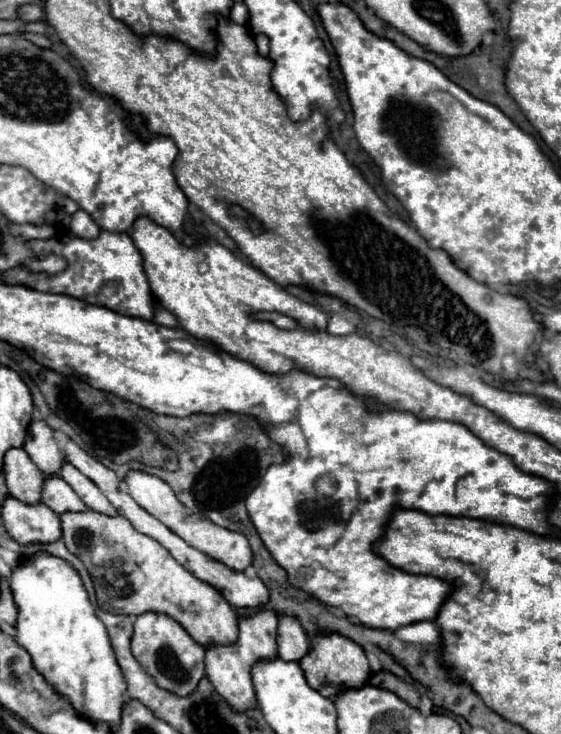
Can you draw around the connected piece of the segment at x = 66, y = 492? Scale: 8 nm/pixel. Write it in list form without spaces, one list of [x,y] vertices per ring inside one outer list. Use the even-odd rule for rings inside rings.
[[[52,476],[44,480],[44,494],[42,502],[52,508],[58,516],[64,512],[86,512],[88,506],[78,498],[78,494],[60,478]]]

